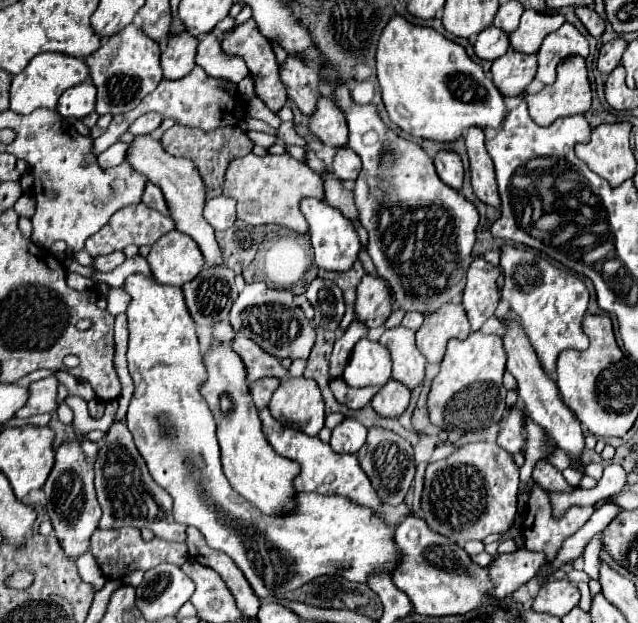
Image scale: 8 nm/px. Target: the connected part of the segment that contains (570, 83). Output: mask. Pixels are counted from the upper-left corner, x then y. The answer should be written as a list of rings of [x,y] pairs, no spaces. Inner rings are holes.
[[[567,57],[557,67],[557,81],[551,85],[545,85],[539,93],[527,95],[529,115],[539,125],[551,125],[559,117],[571,117],[579,113],[587,113],[591,109],[591,83],[587,75],[587,63],[583,57]]]

